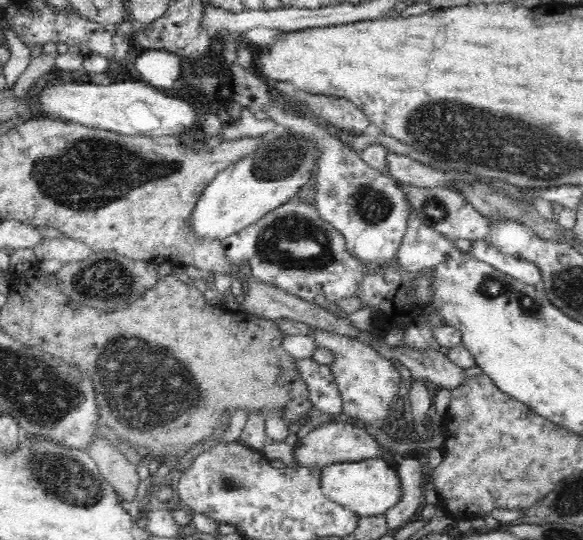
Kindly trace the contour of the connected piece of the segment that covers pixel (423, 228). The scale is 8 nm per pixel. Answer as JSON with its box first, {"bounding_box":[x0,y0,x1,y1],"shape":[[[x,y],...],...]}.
{"bounding_box":[400,217,472,273],"shape":[[[409,217],[403,248],[400,249],[404,269],[431,273],[439,265],[447,264],[448,260],[459,257],[472,257],[472,255],[462,253],[454,240],[432,231],[419,217]]]}

